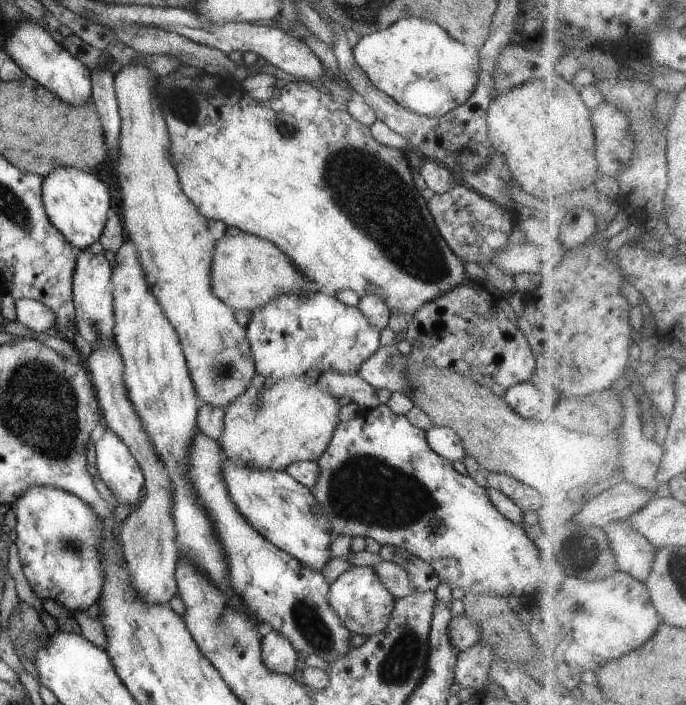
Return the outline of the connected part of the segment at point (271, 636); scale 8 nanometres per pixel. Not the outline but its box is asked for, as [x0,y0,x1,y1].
[261,629,299,676]

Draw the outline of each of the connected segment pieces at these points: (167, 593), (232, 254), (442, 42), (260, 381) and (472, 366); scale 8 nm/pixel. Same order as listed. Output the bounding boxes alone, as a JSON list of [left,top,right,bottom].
[[86,338,179,606],[212,233,317,310],[353,17,480,117],[217,374,342,471],[405,279,536,389]]

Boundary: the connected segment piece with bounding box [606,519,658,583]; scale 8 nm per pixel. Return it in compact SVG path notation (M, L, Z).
M628 519L610 522L606 532L617 554L621 571L630 572L638 580L648 583L658 548L640 530L632 528Z

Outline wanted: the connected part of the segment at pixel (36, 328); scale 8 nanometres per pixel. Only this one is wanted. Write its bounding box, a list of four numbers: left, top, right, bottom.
[16,299,56,333]

